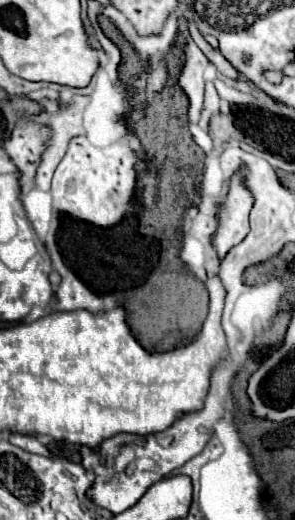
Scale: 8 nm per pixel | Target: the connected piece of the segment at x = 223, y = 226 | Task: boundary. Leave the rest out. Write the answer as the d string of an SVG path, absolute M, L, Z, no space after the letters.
M235 173L229 181L229 191L225 203L217 215L217 233L213 247L217 257L223 259L235 245L239 245L249 233L249 213L253 209L255 197L245 187L245 175Z

